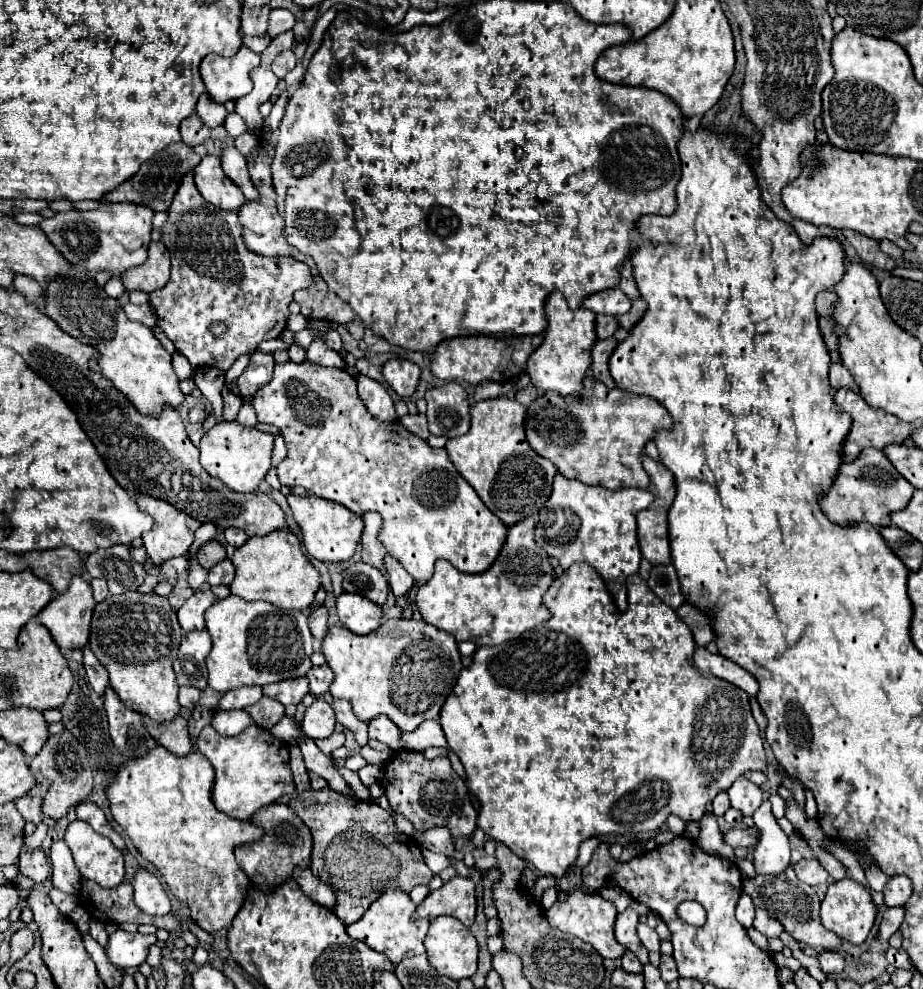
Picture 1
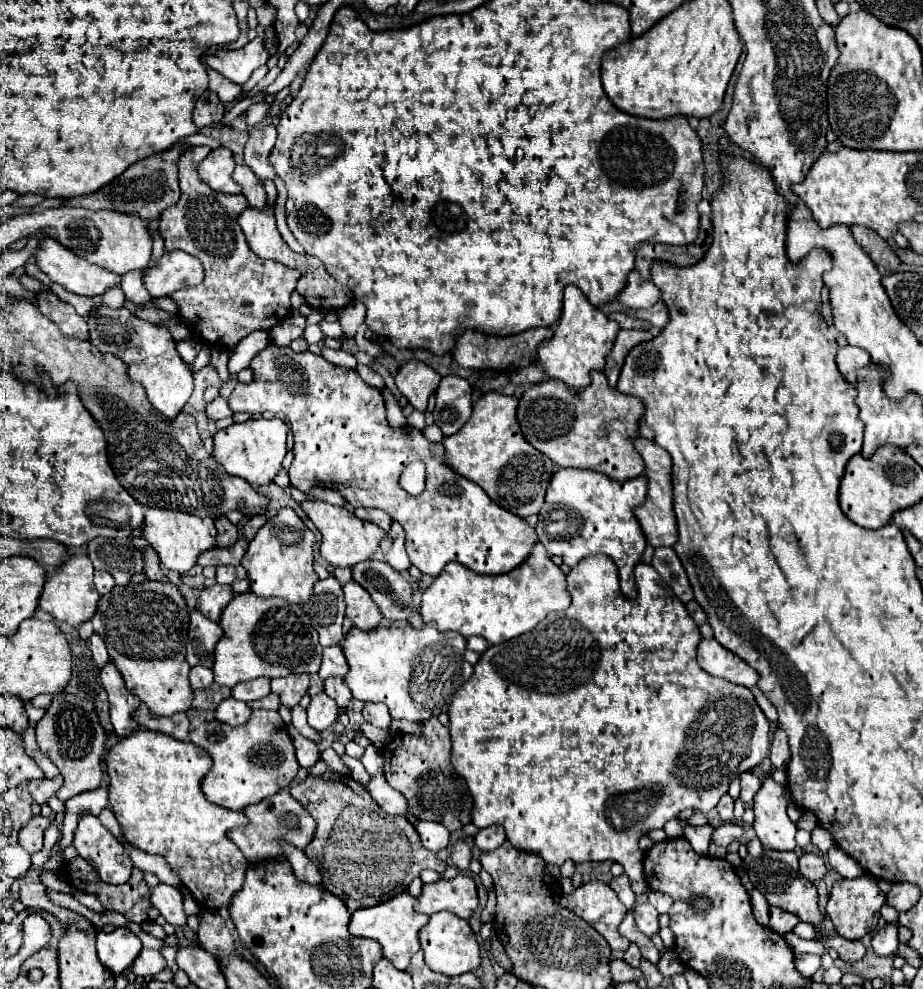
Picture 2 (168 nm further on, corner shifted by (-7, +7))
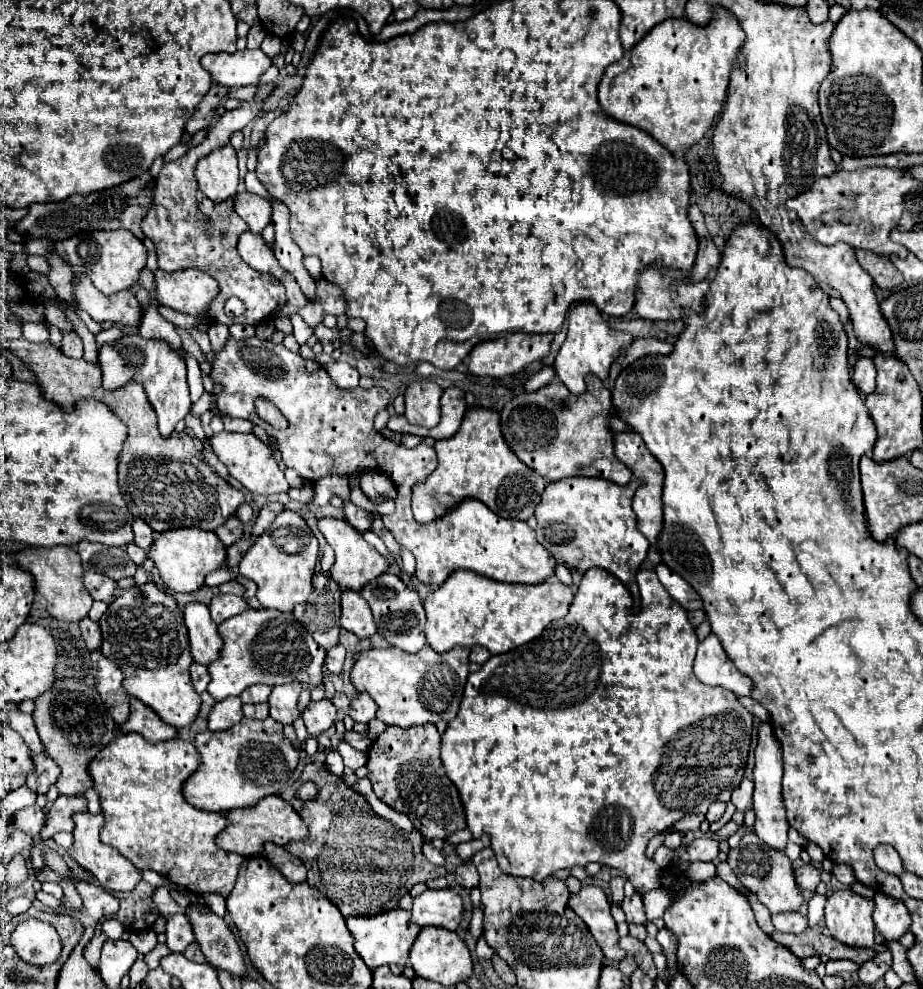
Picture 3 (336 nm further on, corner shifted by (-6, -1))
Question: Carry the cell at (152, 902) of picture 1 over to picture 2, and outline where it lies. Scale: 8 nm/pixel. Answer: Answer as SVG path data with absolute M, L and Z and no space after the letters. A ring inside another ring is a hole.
M160 883L158 887L152 889L152 899L154 907L160 911L160 915L176 929L182 929L186 925L186 915L182 907L182 893L176 887Z

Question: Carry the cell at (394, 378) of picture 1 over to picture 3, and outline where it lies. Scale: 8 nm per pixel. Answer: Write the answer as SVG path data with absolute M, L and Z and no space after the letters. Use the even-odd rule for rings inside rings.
M415 381L405 389L405 417L411 425L435 427L439 423L439 397L443 389L429 381Z

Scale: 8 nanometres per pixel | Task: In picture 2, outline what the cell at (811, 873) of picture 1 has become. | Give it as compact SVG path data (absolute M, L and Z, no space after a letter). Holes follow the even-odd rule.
M804 853L800 857L800 875L810 879L812 883L818 881L818 879L824 879L824 875L826 875L824 859L816 853Z

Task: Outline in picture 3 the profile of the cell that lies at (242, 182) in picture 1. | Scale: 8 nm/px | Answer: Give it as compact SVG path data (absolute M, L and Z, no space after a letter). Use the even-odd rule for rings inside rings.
M243 191L243 193L237 193L233 197L233 203L235 203L235 211L237 215L249 225L249 229L253 233L261 233L269 221L271 221L271 205L267 199L255 195L255 193L249 193L249 191Z

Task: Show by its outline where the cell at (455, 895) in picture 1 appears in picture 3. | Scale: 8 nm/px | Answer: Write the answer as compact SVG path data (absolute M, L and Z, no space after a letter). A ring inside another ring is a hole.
M427 889L419 897L415 897L411 913L413 913L411 921L419 927L435 925L455 931L463 917L463 899L451 889L443 891Z

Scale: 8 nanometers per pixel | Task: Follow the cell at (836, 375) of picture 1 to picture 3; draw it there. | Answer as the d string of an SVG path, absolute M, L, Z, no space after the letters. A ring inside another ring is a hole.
M859 357L853 367L853 383L863 395L875 391L875 363L869 357Z

